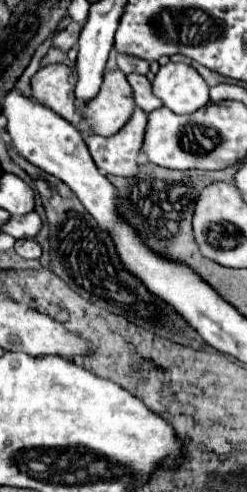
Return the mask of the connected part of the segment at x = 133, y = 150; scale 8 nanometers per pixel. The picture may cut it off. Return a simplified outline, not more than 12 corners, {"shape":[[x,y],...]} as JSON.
{"shape":[[147,113],[111,137],[85,139],[105,175],[135,177]]}

